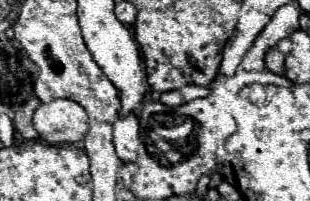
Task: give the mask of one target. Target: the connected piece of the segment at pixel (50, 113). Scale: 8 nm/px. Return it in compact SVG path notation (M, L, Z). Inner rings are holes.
M54 99L52 103L48 103L48 105L42 103L36 109L36 113L34 113L34 129L38 131L38 135L44 141L48 141L52 145L66 145L66 143L72 145L72 143L78 143L86 135L86 131L88 131L88 115L78 103L74 103L70 99Z

